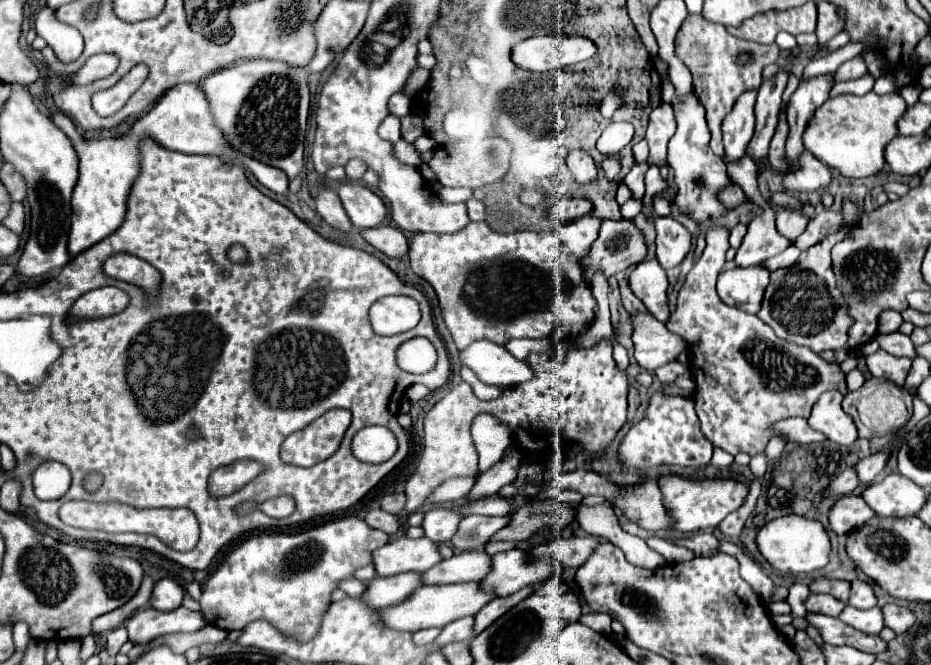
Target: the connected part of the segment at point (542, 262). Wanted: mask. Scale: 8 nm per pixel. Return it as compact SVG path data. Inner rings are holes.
M582 216L566 226L550 232L494 232L486 222L470 222L454 234L416 234L410 244L410 268L428 280L440 300L442 318L454 338L458 350L468 348L476 340L490 340L500 346L514 338L550 338L556 326L564 326L570 336L582 334L590 328L596 316L596 298L590 284L584 280L582 260L588 256L592 242L598 238L602 220L596 216Z

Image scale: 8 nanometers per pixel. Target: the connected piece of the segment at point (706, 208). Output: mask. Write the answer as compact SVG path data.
M670 80L664 84L662 100L672 104L676 124L678 124L676 134L668 142L668 164L674 168L674 180L678 184L678 194L676 194L674 202L682 210L688 210L690 218L700 220L700 224L716 222L726 212L726 208L716 200L716 192L720 188L724 188L730 182L730 178L726 174L726 166L724 166L722 158L718 158L708 146L710 130L706 124L706 110L700 104L696 92L688 92L686 98L680 100L676 96L676 88Z

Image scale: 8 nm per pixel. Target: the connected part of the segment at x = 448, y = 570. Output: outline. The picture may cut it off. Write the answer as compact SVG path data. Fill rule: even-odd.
M462 552L438 562L422 574L424 584L462 584L484 578L488 574L490 556L484 552Z

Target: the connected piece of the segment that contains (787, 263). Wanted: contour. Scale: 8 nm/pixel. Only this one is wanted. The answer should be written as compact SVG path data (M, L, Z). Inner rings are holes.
M791 245L788 250L784 250L782 254L778 254L778 256L774 256L774 258L770 258L768 262L766 262L766 266L770 268L770 271L778 270L779 268L787 268L792 266L798 261L798 258L801 254L801 251L796 248L795 245Z

